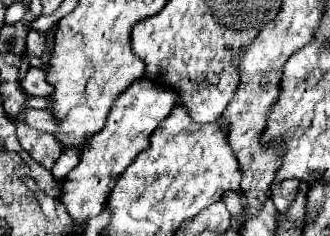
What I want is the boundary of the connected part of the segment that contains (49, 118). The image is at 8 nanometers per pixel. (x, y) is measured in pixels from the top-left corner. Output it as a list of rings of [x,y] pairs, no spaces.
[[[24,109],[20,112],[18,120],[28,124],[33,129],[50,134],[55,134],[59,128],[59,121],[55,121],[53,113],[48,109]]]

